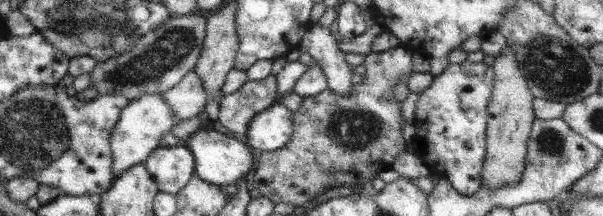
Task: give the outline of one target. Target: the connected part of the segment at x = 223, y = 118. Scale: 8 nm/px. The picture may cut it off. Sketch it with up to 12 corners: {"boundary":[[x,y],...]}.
{"boundary":[[277,76],[223,95],[219,121],[244,137],[249,121],[279,101]]}

